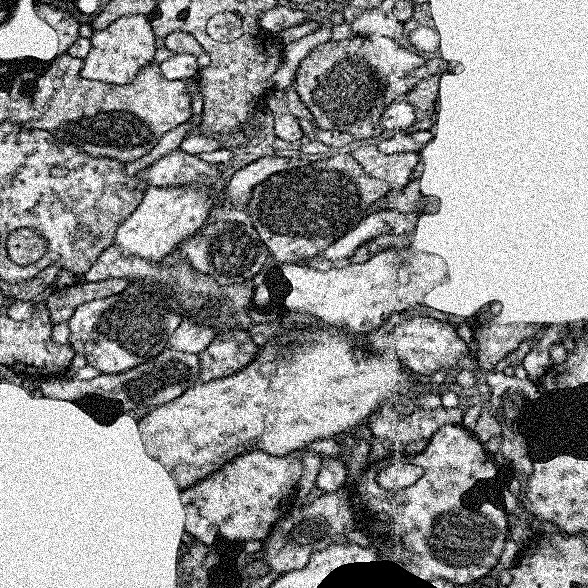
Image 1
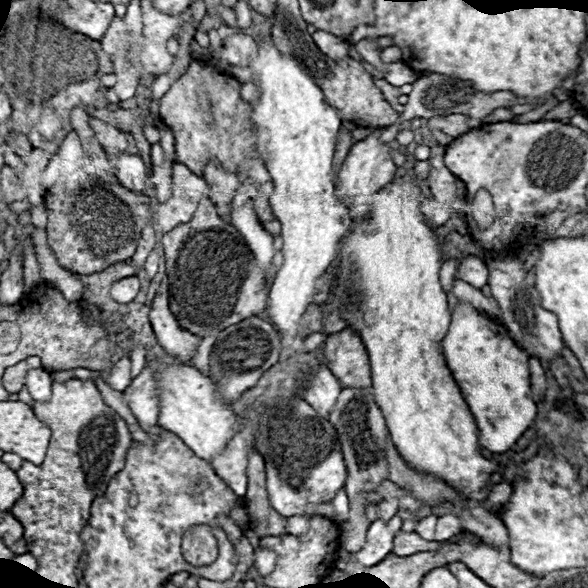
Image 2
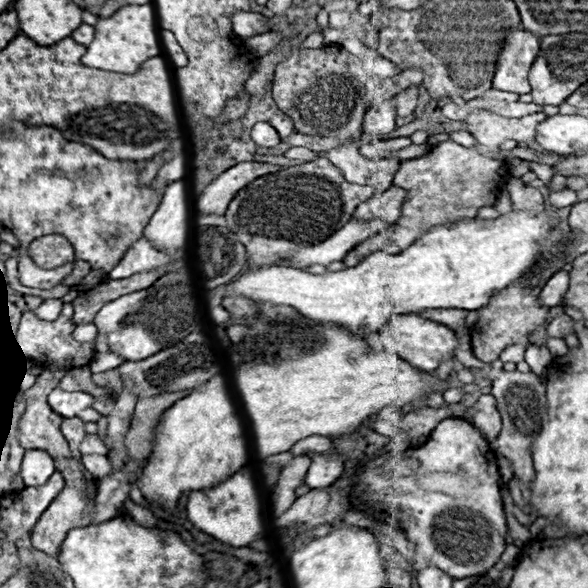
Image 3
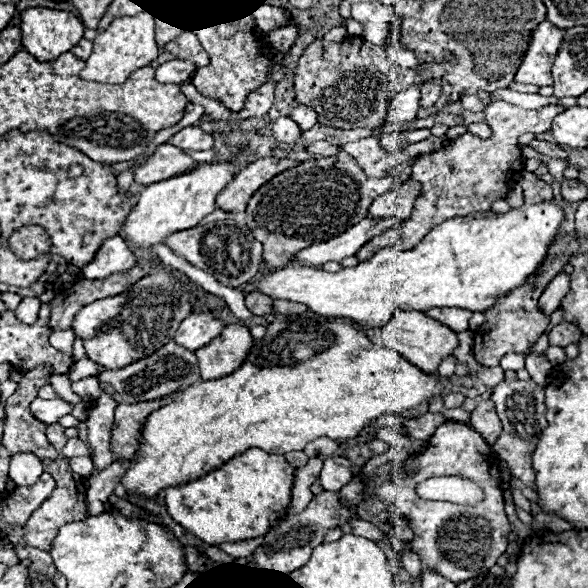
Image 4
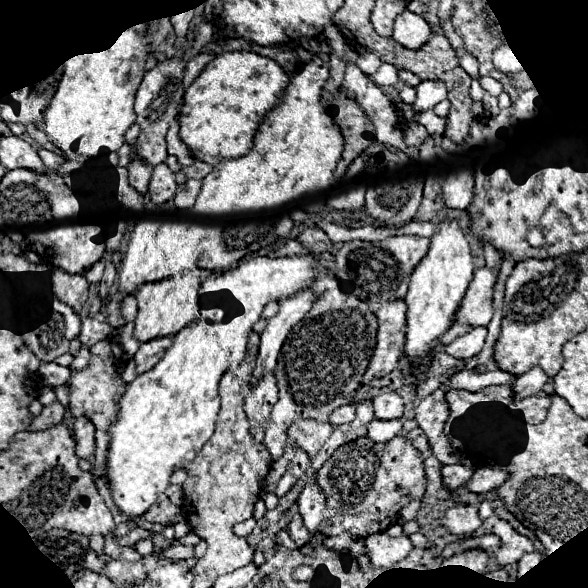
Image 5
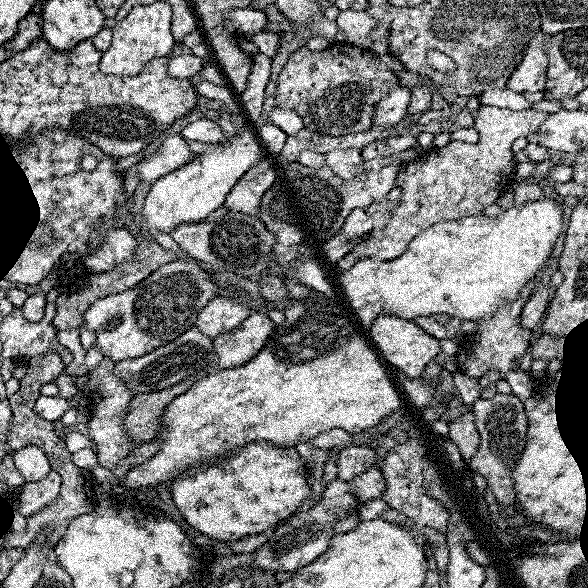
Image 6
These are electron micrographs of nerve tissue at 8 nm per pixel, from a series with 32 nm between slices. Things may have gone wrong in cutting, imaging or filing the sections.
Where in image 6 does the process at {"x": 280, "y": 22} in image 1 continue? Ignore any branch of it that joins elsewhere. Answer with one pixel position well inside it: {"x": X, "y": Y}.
{"x": 244, "y": 22}

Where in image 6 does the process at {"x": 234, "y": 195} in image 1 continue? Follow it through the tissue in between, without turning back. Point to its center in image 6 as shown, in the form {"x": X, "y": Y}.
{"x": 245, "y": 198}

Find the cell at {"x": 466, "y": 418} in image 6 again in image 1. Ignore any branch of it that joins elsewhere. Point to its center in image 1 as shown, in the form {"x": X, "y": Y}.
{"x": 488, "y": 426}

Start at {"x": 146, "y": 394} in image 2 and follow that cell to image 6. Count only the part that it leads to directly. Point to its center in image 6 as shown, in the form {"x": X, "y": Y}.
{"x": 173, "y": 152}

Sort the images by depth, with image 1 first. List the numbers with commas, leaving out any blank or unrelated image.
1, 2, 3, 4, 5, 6

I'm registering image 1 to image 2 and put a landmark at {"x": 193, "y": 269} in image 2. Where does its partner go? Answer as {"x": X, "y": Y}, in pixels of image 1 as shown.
{"x": 316, "y": 187}

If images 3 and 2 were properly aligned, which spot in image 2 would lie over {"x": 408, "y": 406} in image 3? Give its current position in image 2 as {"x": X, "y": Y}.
{"x": 426, "y": 191}

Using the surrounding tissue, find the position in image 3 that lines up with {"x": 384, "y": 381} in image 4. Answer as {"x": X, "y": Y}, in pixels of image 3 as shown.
{"x": 385, "y": 380}

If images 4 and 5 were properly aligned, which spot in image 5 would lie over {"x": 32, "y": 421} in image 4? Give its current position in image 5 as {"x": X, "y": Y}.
{"x": 434, "y": 76}

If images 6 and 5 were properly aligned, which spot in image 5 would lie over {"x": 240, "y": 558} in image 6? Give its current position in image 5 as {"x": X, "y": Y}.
{"x": 193, "y": 52}

